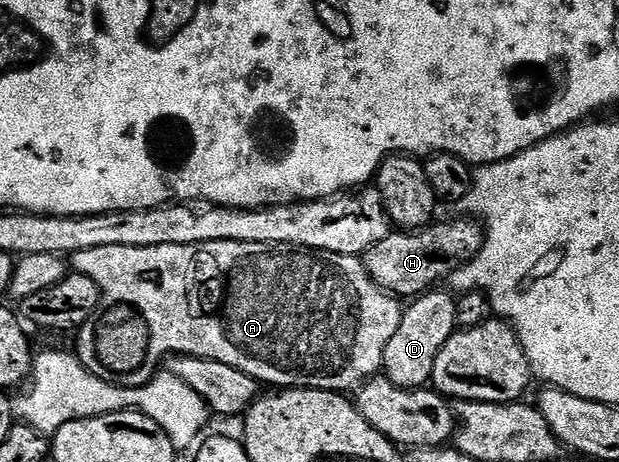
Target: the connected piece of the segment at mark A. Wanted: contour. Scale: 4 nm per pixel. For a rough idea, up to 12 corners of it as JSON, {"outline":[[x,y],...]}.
{"outline":[[101,245],[74,350],[143,387],[168,357],[351,393],[404,308],[362,258]]}

